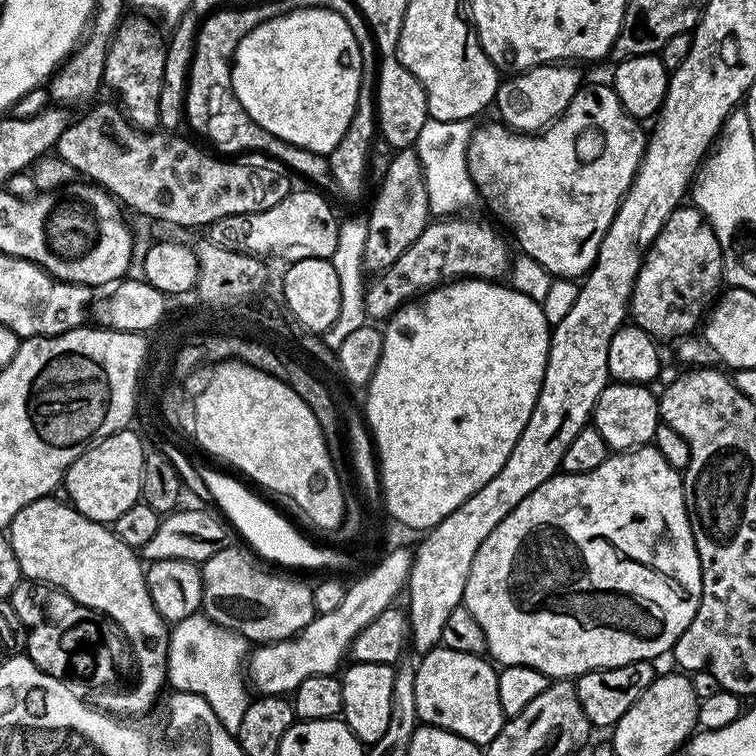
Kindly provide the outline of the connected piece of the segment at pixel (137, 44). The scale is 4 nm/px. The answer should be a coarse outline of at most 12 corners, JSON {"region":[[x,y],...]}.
{"region":[[143,14],[125,15],[103,87],[137,130],[160,128],[166,48]]}

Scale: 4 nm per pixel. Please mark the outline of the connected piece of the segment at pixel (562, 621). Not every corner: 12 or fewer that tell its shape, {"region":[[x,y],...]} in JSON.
{"region":[[655,446],[554,475],[474,554],[497,665],[671,653],[702,570]]}

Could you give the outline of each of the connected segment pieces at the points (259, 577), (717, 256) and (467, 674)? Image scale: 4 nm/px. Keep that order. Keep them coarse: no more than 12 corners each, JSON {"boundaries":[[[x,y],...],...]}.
{"boundaries":[[[225,546],[200,568],[200,606],[249,642],[297,636],[310,584]],[[678,207],[642,262],[631,319],[660,342],[701,327],[722,250]],[[419,657],[420,724],[486,746],[506,719],[493,661]]]}

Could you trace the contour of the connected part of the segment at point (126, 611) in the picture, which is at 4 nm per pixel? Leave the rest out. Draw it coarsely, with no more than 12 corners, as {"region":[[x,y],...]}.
{"region":[[71,503],[18,510],[21,577],[116,623],[137,683],[92,707],[134,718],[166,688],[169,625],[137,549]]}

